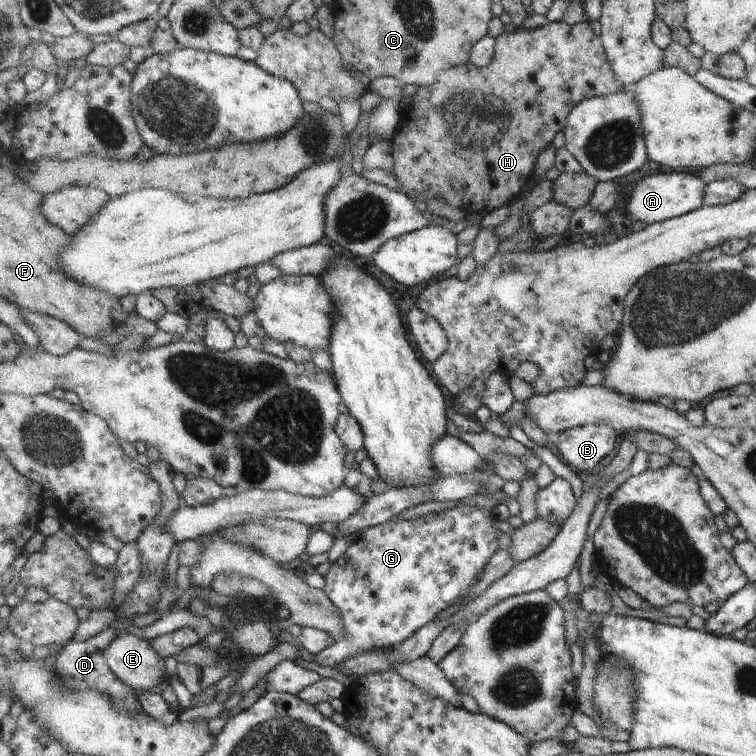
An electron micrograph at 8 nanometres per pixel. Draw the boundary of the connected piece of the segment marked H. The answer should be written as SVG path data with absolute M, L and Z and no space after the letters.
M561 19L556 22L551 21L545 26L535 29L520 27L513 32L503 33L499 38L496 38L496 55L491 64L478 67L469 61L467 64L454 66L442 72L435 84L416 89L415 96L412 96L410 106L403 113L400 125L392 140L393 156L395 156L394 176L401 186L400 191L407 194L413 202L424 202L428 205L431 200L441 198L441 200L451 204L453 208L462 208L468 215L471 213L489 214L489 212L515 201L522 194L525 185L533 176L537 156L547 146L552 146L551 142L553 142L555 134L559 134L567 126L568 116L572 114L572 110L577 104L585 99L617 94L617 92L623 92L627 88L614 72L606 55L602 38L591 30L587 21L579 24L567 24L565 20Z

